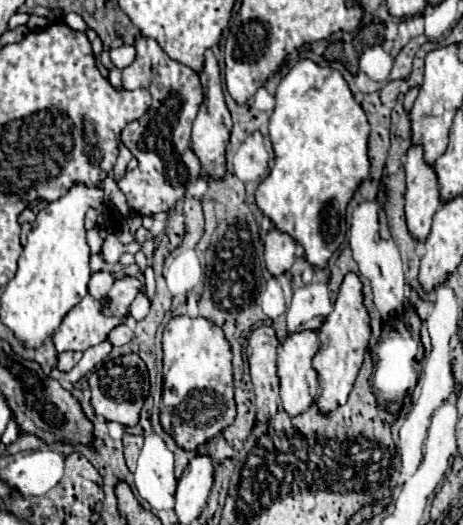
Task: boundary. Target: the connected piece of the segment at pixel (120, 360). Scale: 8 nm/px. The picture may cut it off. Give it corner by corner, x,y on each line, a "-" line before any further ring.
125,354
103,362
101,368
95,368
91,374
87,374
87,382
91,390
91,406
97,416
103,416
105,420
115,420
123,426
137,424
139,410
149,394
147,368
137,354

